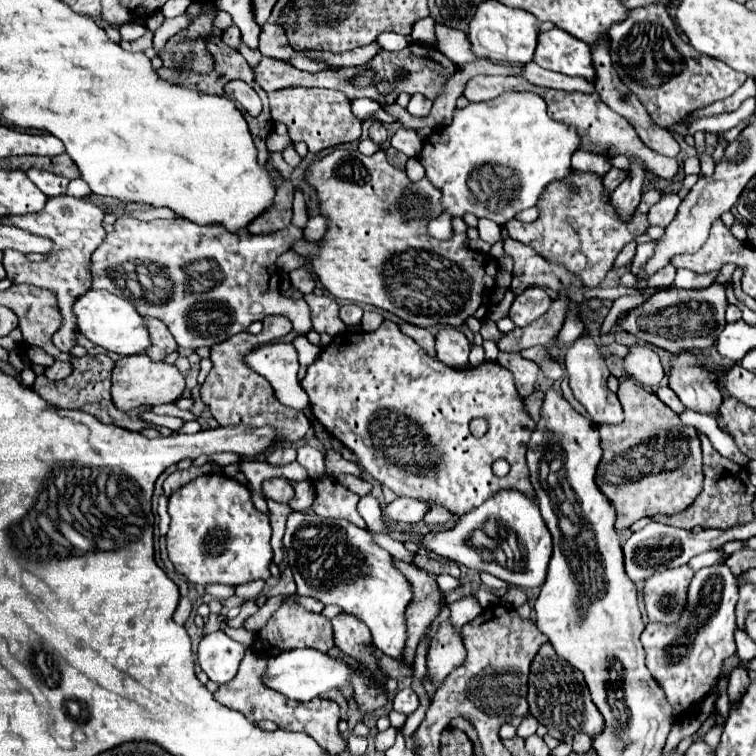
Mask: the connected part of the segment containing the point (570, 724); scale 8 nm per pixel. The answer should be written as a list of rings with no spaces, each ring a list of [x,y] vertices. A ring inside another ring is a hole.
[[[544,643],[532,661],[530,677],[528,677],[528,705],[530,713],[546,727],[546,729],[558,729],[560,733],[574,735],[578,731],[588,733],[590,737],[596,737],[604,729],[604,717],[594,705],[590,691],[584,683],[584,675],[576,669],[572,669],[566,661],[560,663],[546,663],[546,661],[560,661],[556,651],[550,643]]]

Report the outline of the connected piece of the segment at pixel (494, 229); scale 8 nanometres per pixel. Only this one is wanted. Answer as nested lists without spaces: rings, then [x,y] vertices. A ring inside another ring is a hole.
[[[480,219],[478,221],[478,231],[480,231],[480,239],[494,245],[496,241],[500,241],[500,227],[494,221],[488,219]]]

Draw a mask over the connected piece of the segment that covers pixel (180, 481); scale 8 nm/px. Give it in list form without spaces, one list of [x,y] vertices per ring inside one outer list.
[[[204,463],[202,467],[196,467],[196,465],[190,465],[188,469],[182,469],[182,471],[174,471],[166,477],[164,481],[164,491],[166,495],[172,495],[176,489],[180,489],[182,485],[186,485],[188,481],[196,479],[198,475],[204,475],[204,473],[214,473],[214,471],[220,471],[220,465],[210,465],[210,463]]]

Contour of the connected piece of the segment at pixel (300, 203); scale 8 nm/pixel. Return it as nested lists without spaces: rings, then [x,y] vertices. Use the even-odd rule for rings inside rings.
[[[296,188],[293,199],[293,217],[291,223],[296,227],[304,229],[308,221],[308,215],[305,207],[305,200],[302,191]]]

